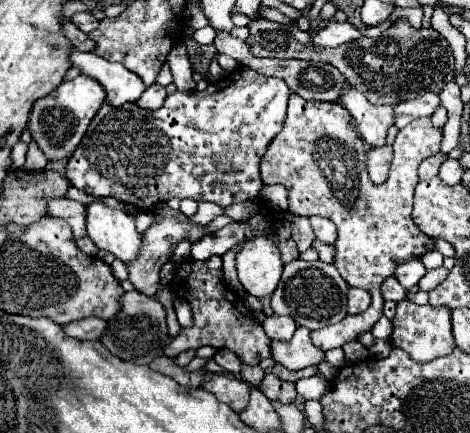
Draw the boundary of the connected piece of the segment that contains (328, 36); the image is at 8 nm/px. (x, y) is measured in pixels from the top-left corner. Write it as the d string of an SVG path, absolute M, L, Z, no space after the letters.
M329 22L323 30L313 34L313 44L321 48L337 48L341 44L349 44L359 40L363 34L349 22Z

